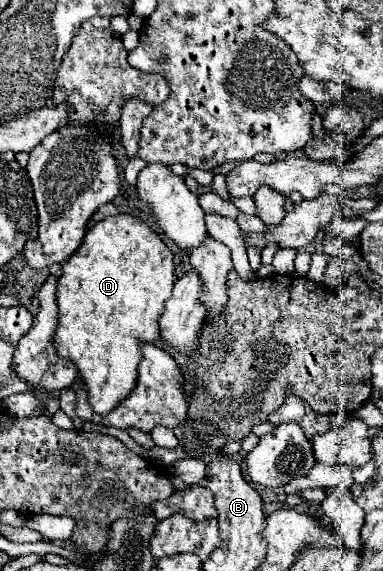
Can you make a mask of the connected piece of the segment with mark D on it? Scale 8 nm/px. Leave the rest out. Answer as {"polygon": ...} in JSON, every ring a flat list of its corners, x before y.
{"polygon":[[118,213,106,217,86,231,78,251,62,263,62,277,58,281,58,329,56,329,56,351,64,359,72,359,78,367,80,377,86,381,90,393,90,405,96,413,108,413,118,405,134,387,136,369,142,359,140,341,154,343,158,337,158,319,164,311,166,299,174,287,174,255,162,243,160,235,152,231,142,219]]}

